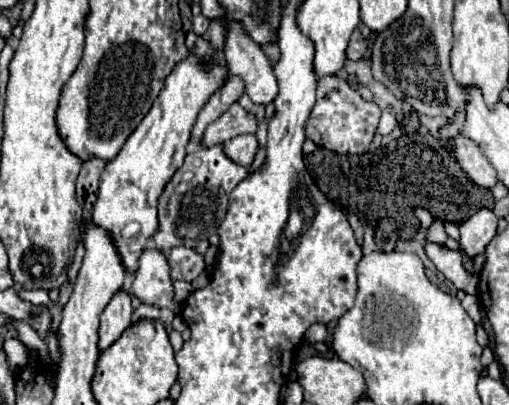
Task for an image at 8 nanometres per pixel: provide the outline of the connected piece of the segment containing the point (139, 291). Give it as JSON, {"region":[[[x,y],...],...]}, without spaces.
{"region":[[[144,250],[144,254],[140,256],[140,266],[134,274],[132,294],[146,304],[170,308],[174,312],[180,310],[180,306],[172,300],[174,288],[170,280],[170,266],[160,250]]]}

